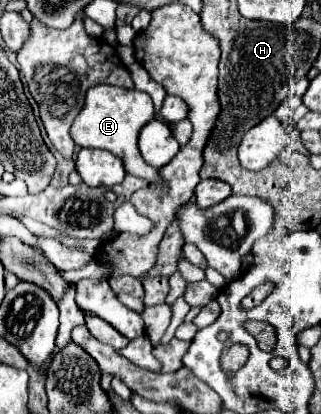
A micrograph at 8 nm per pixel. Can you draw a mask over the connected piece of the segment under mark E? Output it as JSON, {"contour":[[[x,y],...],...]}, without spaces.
{"contour":[[[105,83],[95,85],[93,89],[89,89],[89,93],[85,97],[85,105],[73,121],[71,137],[81,147],[97,147],[97,149],[101,147],[101,149],[115,153],[117,157],[121,157],[125,171],[129,175],[141,177],[149,185],[161,187],[163,177],[159,175],[159,169],[147,165],[137,149],[137,135],[139,135],[141,127],[153,119],[153,115],[155,115],[155,107],[153,107],[153,101],[147,93],[137,91],[137,89],[123,89],[123,87],[115,87],[115,85],[105,85]]]}

